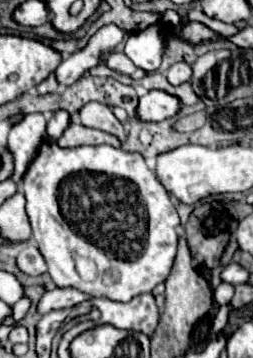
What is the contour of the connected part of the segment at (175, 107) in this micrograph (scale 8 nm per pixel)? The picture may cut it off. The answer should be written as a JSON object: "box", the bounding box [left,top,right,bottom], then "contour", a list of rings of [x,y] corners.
{"box":[139,90,181,122],"contour":[[[151,90],[139,100],[139,118],[145,122],[161,122],[177,116],[181,110],[181,100],[163,90]]]}

